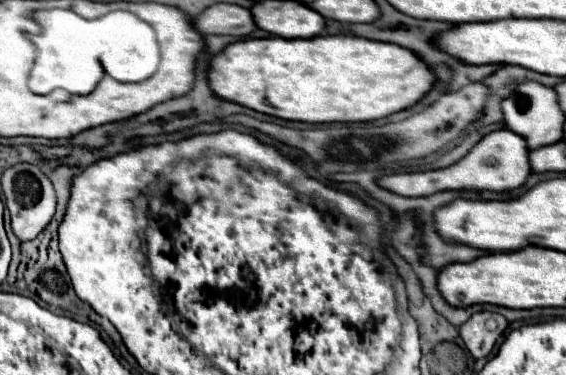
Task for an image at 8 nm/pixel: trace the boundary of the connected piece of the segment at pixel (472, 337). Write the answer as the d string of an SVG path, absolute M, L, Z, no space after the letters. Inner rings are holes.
M482 311L472 315L462 327L460 327L460 337L470 351L474 359L486 357L496 339L502 335L502 331L508 327L508 321L500 313L490 313Z

